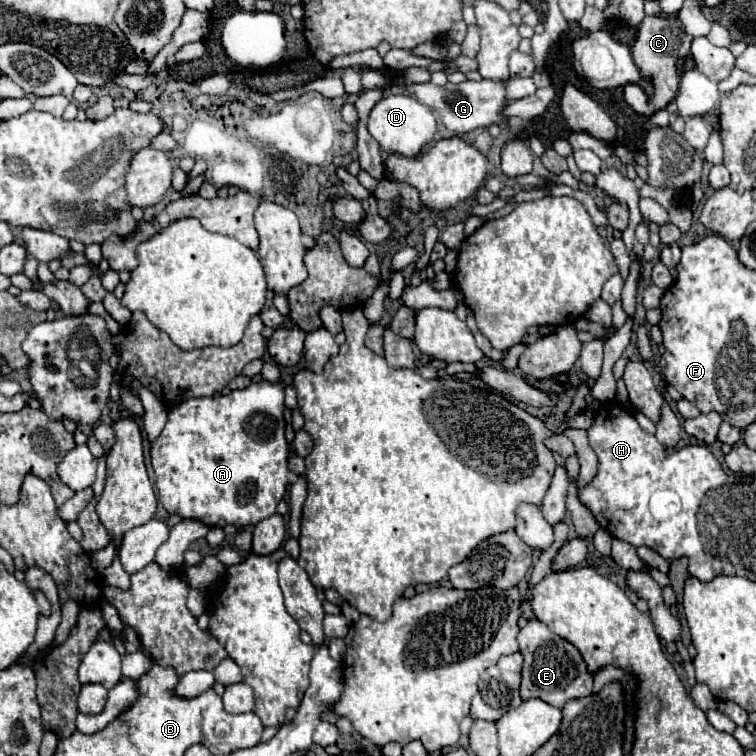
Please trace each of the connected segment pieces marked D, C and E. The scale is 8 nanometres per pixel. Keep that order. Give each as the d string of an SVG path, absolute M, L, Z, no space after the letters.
M388 94L372 108L368 130L384 150L402 156L416 156L428 142L432 142L436 134L436 118L430 108L408 94Z
M644 16L640 30L638 30L638 40L632 46L632 58L634 64L640 70L640 76L650 82L650 90L644 88L624 88L624 100L638 112L638 114L654 114L670 100L676 98L678 94L678 72L676 72L676 60L684 58L690 52L690 42L692 36L684 32L682 24L678 18L662 18L662 16Z
M532 618L518 634L520 652L524 654L524 666L522 666L522 686L520 696L524 700L528 698L540 698L556 708L562 708L572 698L582 698L592 694L592 680L594 674L588 672L586 662L582 660L578 648L574 648L568 640L560 640L546 624Z

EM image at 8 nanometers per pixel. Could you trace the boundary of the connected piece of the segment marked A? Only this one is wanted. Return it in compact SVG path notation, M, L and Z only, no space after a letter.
M266 380L258 384L250 384L244 390L234 390L226 396L214 396L214 398L188 398L180 406L176 406L168 414L168 422L162 430L162 434L152 442L152 466L156 472L156 486L158 486L158 498L168 514L178 514L182 518L194 518L204 522L206 526L226 526L234 524L236 528L254 526L260 520L272 516L276 512L276 504L286 494L286 488L290 484L290 470L288 470L288 442L284 438L284 386L282 384L270 384Z

